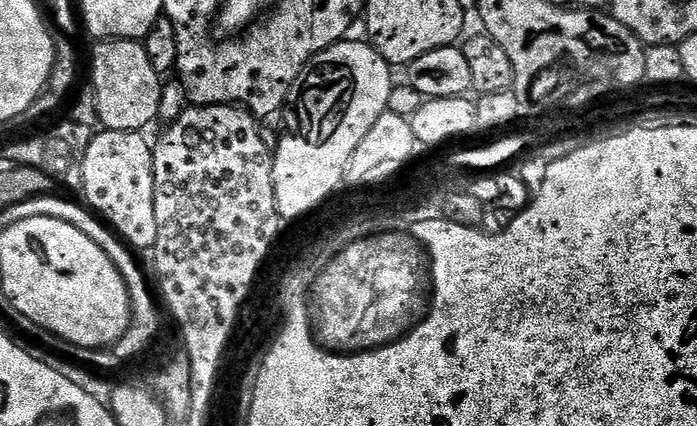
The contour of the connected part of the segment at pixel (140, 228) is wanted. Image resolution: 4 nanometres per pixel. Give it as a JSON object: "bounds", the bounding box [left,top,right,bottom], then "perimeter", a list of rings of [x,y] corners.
{"bounds":[82,131,158,250],"perimeter":[[[97,131],[82,162],[83,199],[111,225],[125,244],[136,250],[155,249],[158,238],[158,222],[154,218],[153,145],[150,140],[148,144],[144,135],[143,131]]]}

